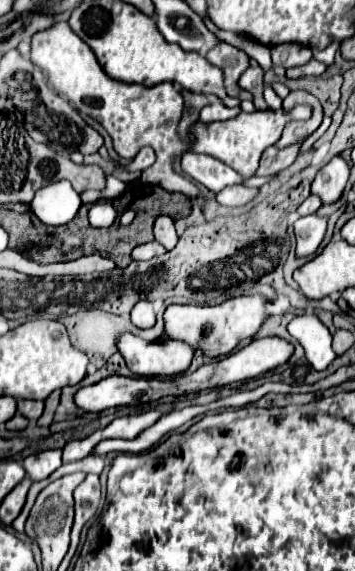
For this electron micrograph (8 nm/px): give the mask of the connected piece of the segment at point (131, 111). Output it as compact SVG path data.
M59 21L57 25L51 25L51 29L35 33L31 41L31 61L47 71L49 83L57 93L65 95L75 109L87 113L107 129L121 159L131 161L145 145L155 149L157 161L142 172L139 179L141 183L163 187L167 191L179 191L189 199L203 199L201 189L191 179L179 175L173 167L175 159L179 159L185 151L191 151L193 143L191 133L181 137L177 131L185 103L173 83L145 87L135 83L119 83L107 77L99 67L95 53L79 35L73 33L67 21Z

